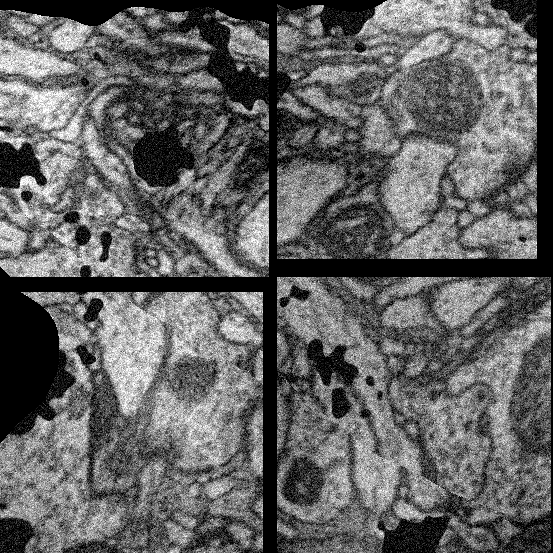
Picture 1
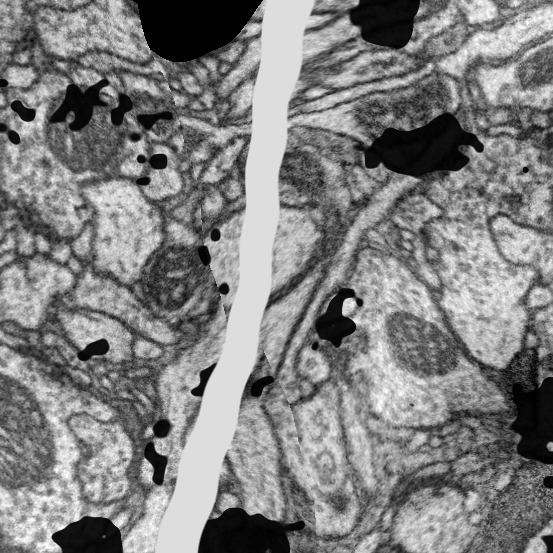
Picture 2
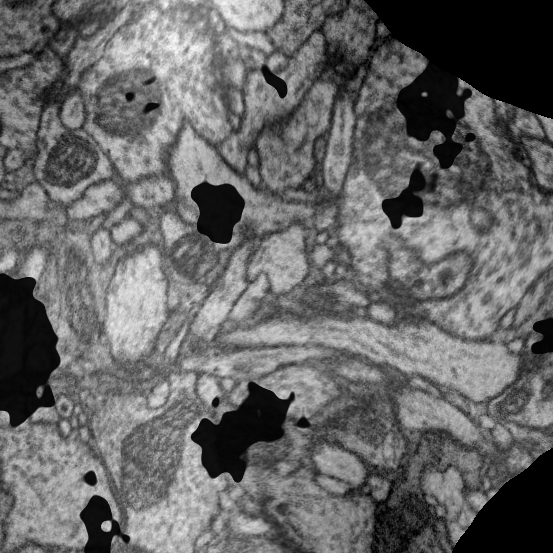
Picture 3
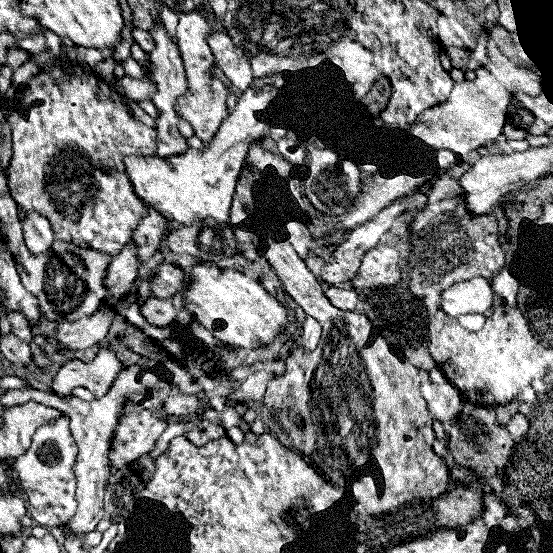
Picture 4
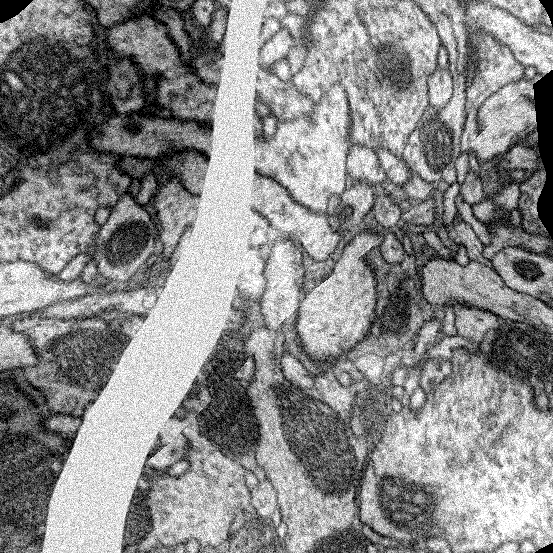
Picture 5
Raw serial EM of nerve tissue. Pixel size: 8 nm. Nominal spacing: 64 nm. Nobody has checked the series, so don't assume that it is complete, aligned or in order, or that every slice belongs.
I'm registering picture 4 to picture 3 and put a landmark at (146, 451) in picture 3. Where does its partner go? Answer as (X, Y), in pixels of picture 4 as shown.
(332, 395)

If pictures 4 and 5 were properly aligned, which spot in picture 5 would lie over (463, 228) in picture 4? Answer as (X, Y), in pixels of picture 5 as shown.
(64, 364)

